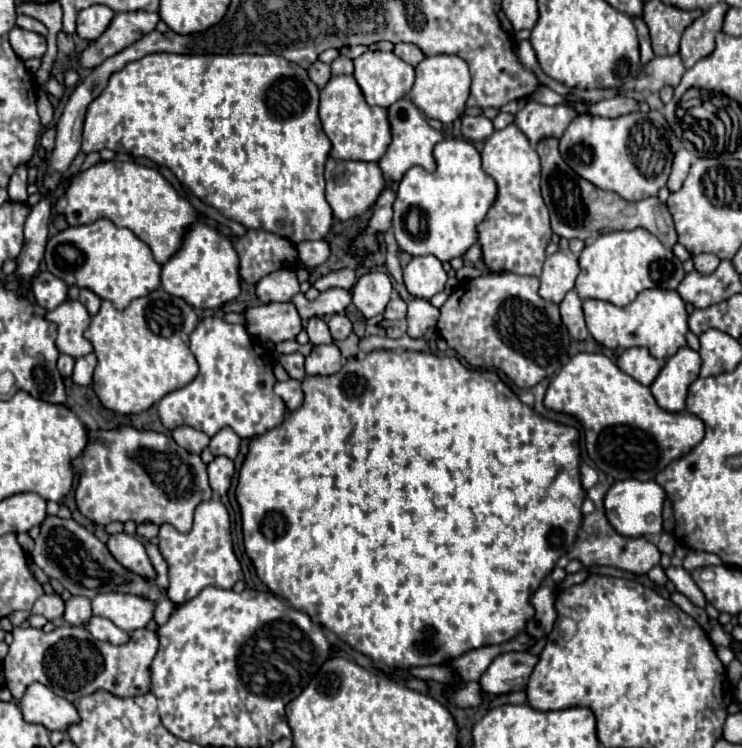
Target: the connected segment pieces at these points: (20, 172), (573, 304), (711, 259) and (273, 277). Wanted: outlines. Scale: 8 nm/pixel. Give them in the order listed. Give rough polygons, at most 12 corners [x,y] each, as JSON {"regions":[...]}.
{"regions":[[[20,164],[10,176],[10,200],[26,202],[28,166]],[[574,290],[560,302],[572,340],[586,340],[582,300]],[[698,254],[694,268],[704,276],[714,272],[720,258],[714,254]],[[282,268],[256,284],[262,302],[288,302],[300,292],[296,270]]]}

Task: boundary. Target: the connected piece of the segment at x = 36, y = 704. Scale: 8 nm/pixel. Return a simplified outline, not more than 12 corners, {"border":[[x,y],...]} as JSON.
{"border":[[34,682],[20,710],[30,724],[66,732],[78,724],[72,702]]}

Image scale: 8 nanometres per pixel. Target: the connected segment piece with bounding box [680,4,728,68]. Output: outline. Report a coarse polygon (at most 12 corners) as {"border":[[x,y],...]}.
{"border":[[716,4],[684,30],[680,58],[692,68],[714,50],[726,4]]}

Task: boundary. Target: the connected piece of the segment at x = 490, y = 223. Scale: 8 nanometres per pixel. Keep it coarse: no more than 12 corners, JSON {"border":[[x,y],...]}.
{"border":[[516,124],[482,148],[490,272],[540,276],[552,238],[540,158]]}

